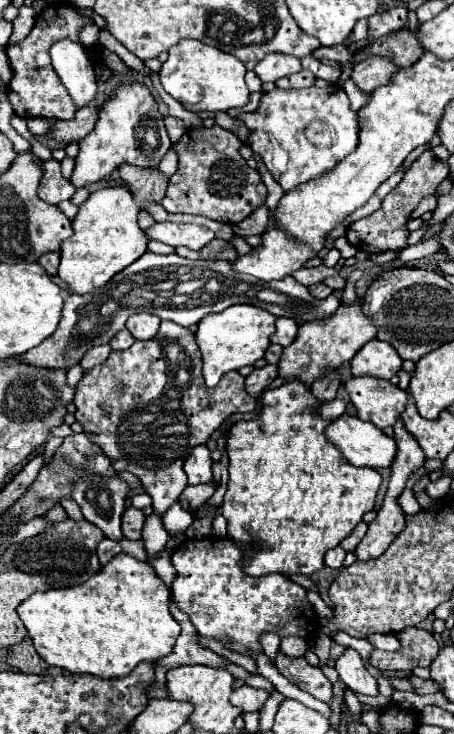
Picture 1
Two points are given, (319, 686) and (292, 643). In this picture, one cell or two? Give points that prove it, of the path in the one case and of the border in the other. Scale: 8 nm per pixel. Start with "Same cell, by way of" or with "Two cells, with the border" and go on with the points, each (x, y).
Two cells, with the border (280, 649), (280, 651), (284, 652), (284, 655), (290, 656), (290, 659), (303, 657)

